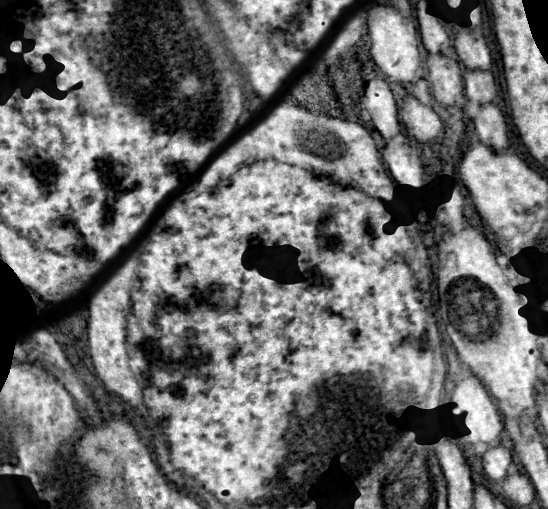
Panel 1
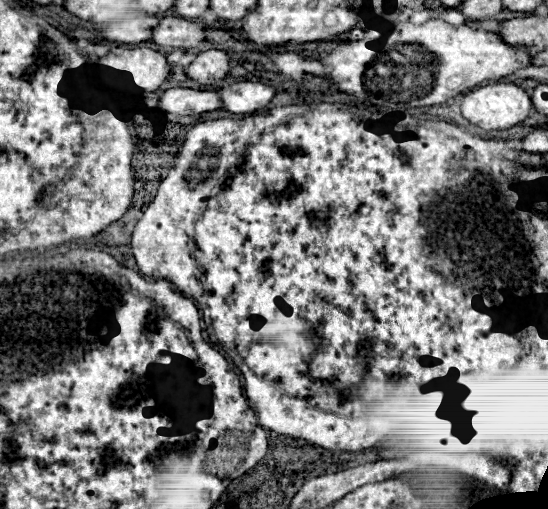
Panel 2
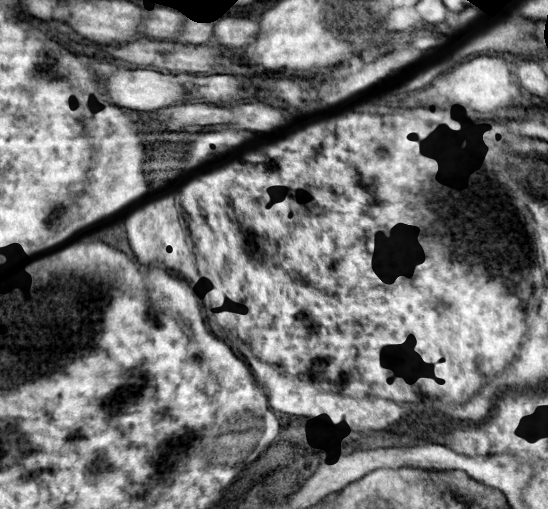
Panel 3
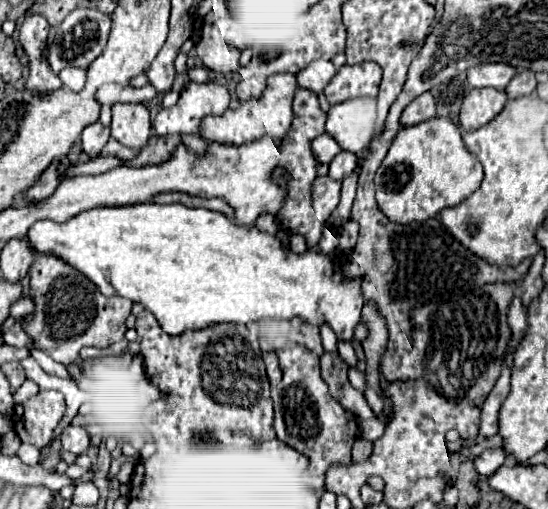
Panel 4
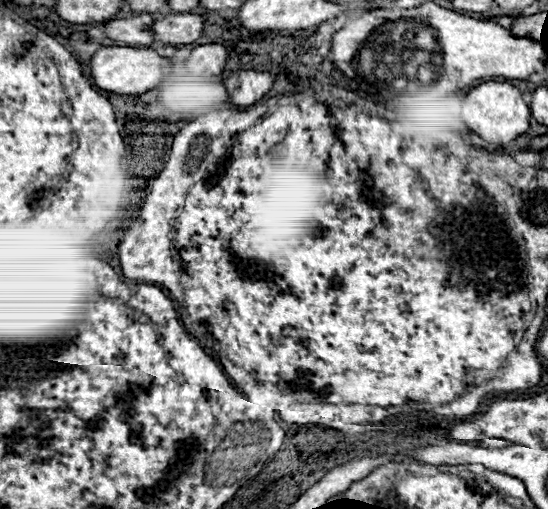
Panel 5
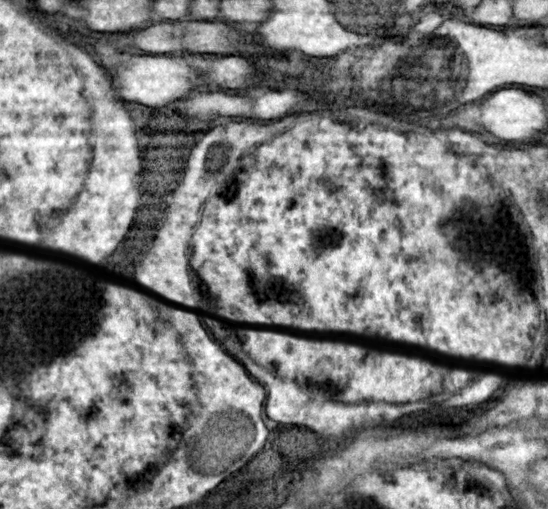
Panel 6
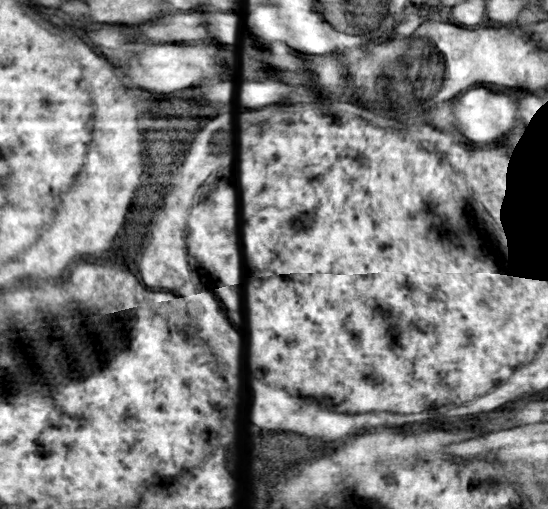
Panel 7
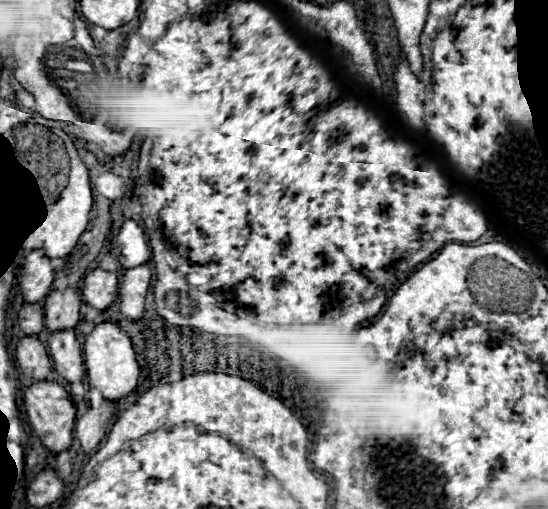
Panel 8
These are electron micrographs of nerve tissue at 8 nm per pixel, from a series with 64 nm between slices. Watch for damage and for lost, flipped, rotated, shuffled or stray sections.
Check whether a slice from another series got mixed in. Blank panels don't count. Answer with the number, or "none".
4

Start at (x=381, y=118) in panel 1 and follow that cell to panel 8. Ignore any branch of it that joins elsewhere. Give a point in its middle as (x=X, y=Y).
(x=136, y=282)

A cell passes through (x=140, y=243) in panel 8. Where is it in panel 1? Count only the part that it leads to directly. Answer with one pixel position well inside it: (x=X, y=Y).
(x=400, y=156)

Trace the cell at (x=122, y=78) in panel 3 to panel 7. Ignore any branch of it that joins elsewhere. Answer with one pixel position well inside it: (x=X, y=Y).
(x=166, y=68)

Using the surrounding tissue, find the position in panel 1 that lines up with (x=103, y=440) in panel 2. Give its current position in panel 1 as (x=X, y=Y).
(x=61, y=161)

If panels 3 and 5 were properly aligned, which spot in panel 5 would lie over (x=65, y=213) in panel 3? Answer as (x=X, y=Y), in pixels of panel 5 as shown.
(x=44, y=194)

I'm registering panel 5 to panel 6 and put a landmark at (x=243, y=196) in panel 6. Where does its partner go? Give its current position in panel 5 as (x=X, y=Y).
(x=226, y=184)

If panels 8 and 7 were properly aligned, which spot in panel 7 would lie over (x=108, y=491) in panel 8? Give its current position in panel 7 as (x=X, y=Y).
(x=41, y=54)

